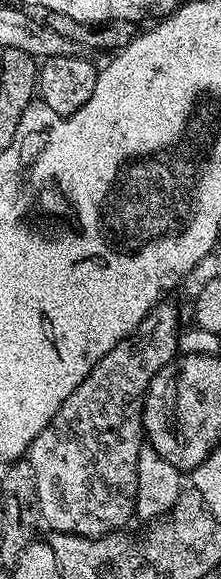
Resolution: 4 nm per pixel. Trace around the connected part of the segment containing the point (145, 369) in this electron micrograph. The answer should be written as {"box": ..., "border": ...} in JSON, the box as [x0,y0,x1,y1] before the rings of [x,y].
{"box":[26,303,180,537],"border":[[[161,303],[150,310],[142,319],[142,323],[137,327],[135,333],[124,341],[119,341],[117,345],[109,352],[97,365],[92,368],[90,375],[78,383],[75,391],[67,397],[58,407],[54,419],[50,419],[48,426],[34,439],[34,443],[29,447],[26,460],[34,471],[34,487],[38,487],[38,507],[40,508],[40,519],[45,526],[49,525],[52,533],[73,533],[79,537],[104,537],[107,533],[119,530],[124,524],[134,517],[136,507],[136,492],[138,491],[138,455],[142,448],[144,435],[144,394],[148,392],[150,383],[162,367],[166,367],[177,356],[176,348],[180,345],[180,317],[176,314],[176,309],[168,303]]]}

